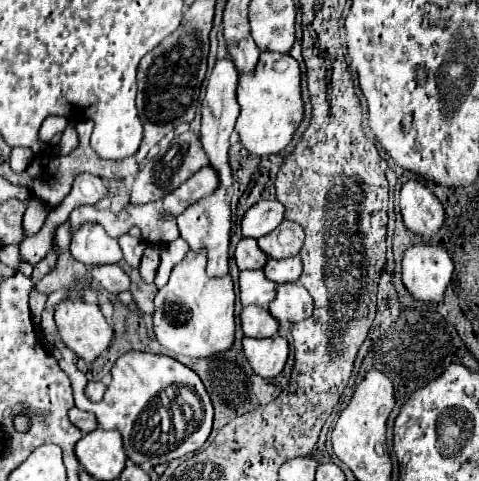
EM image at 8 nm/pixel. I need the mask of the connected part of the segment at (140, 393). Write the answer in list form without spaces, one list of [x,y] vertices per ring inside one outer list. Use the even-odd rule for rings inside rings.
[[[130,351],[126,355],[122,355],[112,367],[112,383],[108,385],[108,389],[104,393],[104,399],[100,403],[93,403],[84,395],[83,384],[88,381],[84,373],[74,363],[61,359],[59,360],[59,366],[70,378],[75,406],[82,411],[92,411],[102,429],[120,431],[122,441],[124,441],[124,451],[136,465],[168,463],[168,461],[164,461],[166,455],[154,457],[154,455],[148,455],[148,451],[144,451],[144,433],[146,433],[146,427],[148,427],[146,421],[154,421],[156,405],[158,405],[156,397],[158,397],[160,391],[164,391],[168,385],[184,385],[184,387],[196,391],[202,405],[210,405],[208,393],[206,393],[204,385],[200,383],[198,375],[194,371],[190,371],[186,365],[182,365],[176,359],[166,357],[166,355],[154,355],[154,353],[142,351]]]

